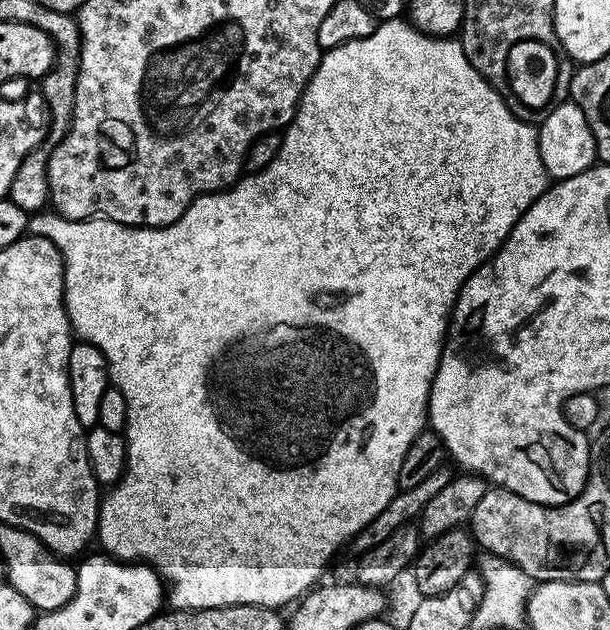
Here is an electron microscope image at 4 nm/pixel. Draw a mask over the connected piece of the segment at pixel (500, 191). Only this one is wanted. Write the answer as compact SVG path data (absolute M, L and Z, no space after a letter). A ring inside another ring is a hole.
M408 19L383 20L378 23L376 30L367 34L367 38L352 40L328 49L322 55L315 74L305 87L305 93L297 103L297 112L289 127L284 129L279 154L263 170L252 174L242 175L237 183L220 192L204 192L195 197L189 204L189 209L173 224L166 228L134 228L131 224L120 224L114 220L94 218L92 220L69 220L59 216L52 210L42 211L30 219L28 231L35 236L42 236L60 250L65 259L65 309L69 315L69 326L72 335L78 341L94 344L109 363L109 379L112 387L118 388L127 398L127 422L125 423L125 473L116 484L104 493L97 510L96 539L106 553L115 560L126 562L144 562L157 570L162 581L167 582L167 600L174 609L218 608L232 604L258 604L268 608L280 609L281 604L292 605L300 601L306 592L310 591L322 579L321 571L329 564L329 559L348 545L359 530L367 526L391 502L391 498L399 490L397 475L399 466L403 466L403 454L415 442L417 435L426 427L429 414L429 391L431 382L437 373L441 348L445 345L445 333L449 330L449 318L453 311L453 303L467 278L480 264L486 263L493 253L500 248L501 243L509 237L510 230L519 222L519 218L540 198L545 189L550 187L551 177L543 166L543 158L539 154L538 129L530 121L519 119L509 109L504 98L493 89L482 76L477 73L475 66L467 62L463 54L460 39L443 36L428 36L413 27Z

